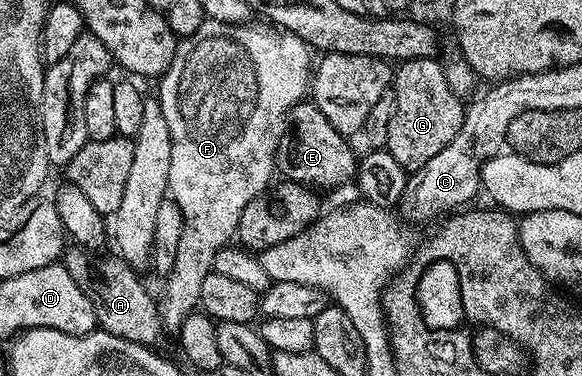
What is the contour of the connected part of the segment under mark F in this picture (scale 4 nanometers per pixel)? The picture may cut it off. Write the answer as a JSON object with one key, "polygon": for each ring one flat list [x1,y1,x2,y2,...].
{"polygon":[[205,19,192,36,185,36,177,43,172,61,158,80,158,99,166,126,170,126,168,191,184,215,178,254,174,254,174,266,163,277,164,293,158,296,160,321,172,334,179,333,185,318,197,311,202,281,213,271,212,262,217,252,236,236,242,210,271,182,272,172,274,176,277,171,276,153,282,144,284,126,289,125,292,108,305,99,310,88,313,49,292,32,263,32,254,25,252,22,227,24]]}

